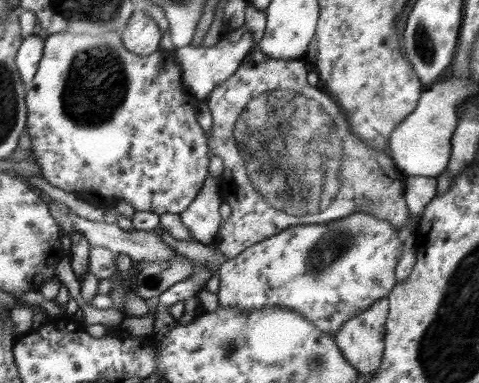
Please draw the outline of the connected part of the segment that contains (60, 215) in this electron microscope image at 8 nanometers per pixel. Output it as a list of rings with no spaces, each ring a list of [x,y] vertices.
[[[48,198],[46,199],[46,206],[50,212],[50,216],[59,224],[60,228],[63,228],[69,235],[72,231],[79,232],[88,242],[91,247],[99,246],[108,248],[115,254],[127,254],[132,261],[146,260],[146,262],[162,262],[163,260],[169,260],[176,254],[172,247],[169,247],[154,231],[139,231],[129,229],[124,231],[118,227],[117,223],[108,224],[102,221],[92,221],[78,217],[76,213],[72,212],[66,204],[62,202],[54,202]]]

